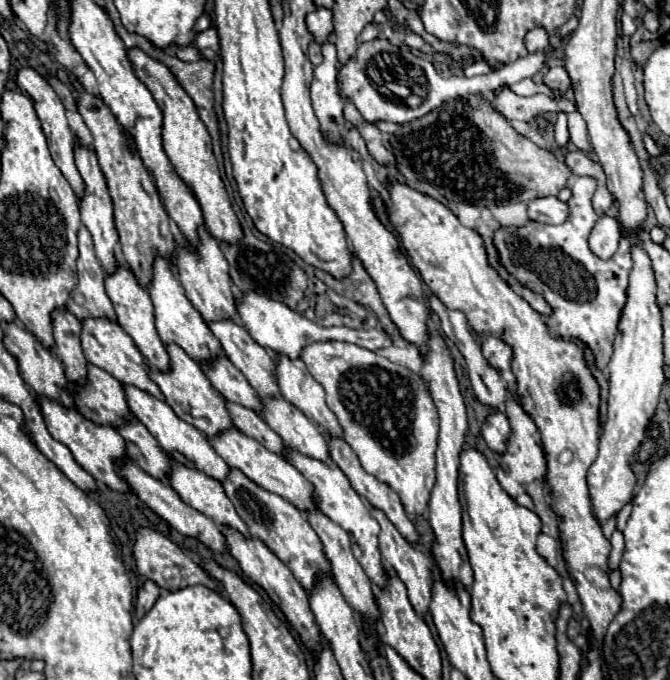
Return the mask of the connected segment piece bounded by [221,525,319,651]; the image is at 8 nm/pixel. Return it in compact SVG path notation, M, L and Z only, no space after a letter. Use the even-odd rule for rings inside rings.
M223 525L221 531L223 531L225 539L227 539L227 547L229 547L231 555L239 561L243 573L245 573L251 581L255 581L257 585L261 585L261 587L267 591L267 595L271 597L271 601L279 605L279 609L285 613L287 621L289 621L289 623L293 625L293 629L301 635L301 641L313 651L313 649L317 647L317 643L319 643L319 629L317 629L315 617L313 617L313 613L311 613L311 609L309 609L307 591L297 583L297 579L293 577L293 573L289 571L289 567L287 567L261 539L255 539L255 537L247 539L243 533L239 533L237 529L227 527L227 525Z

